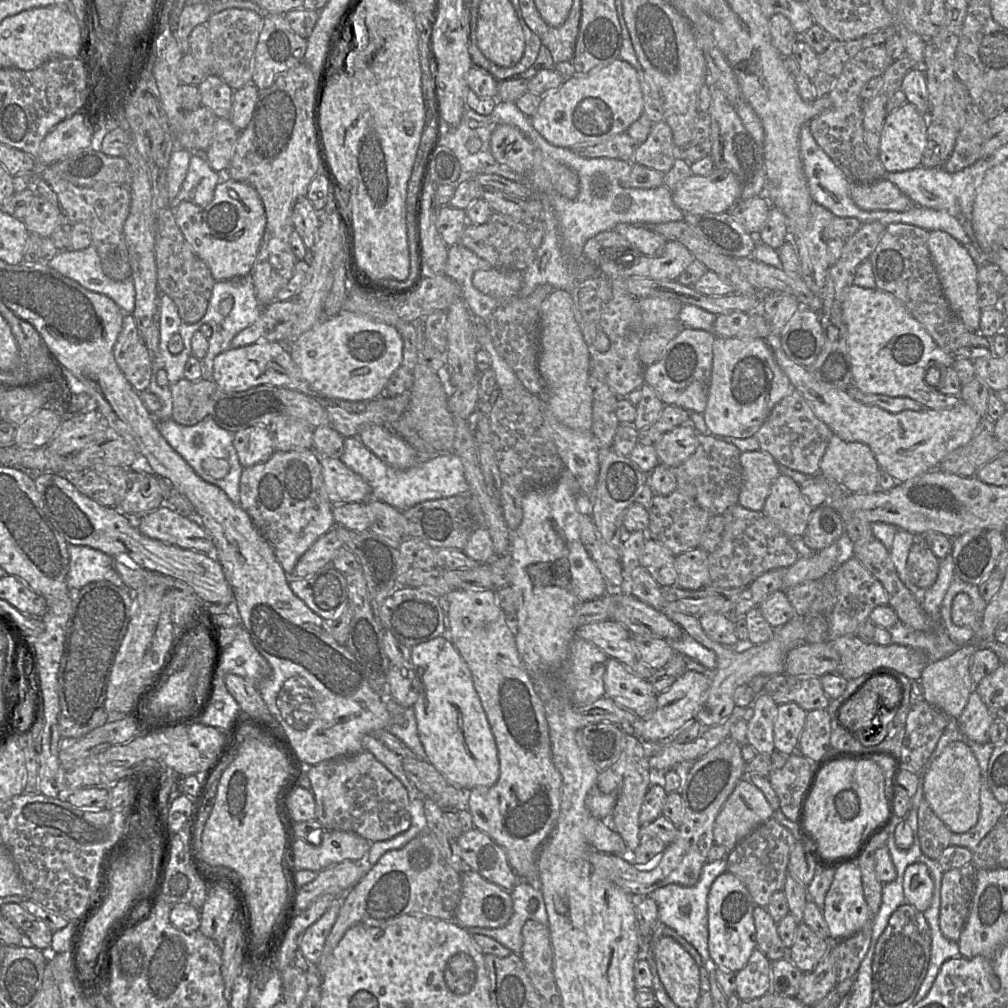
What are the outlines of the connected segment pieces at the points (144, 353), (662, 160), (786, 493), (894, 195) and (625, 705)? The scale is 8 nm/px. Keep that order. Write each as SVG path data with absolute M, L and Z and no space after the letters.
M125 314L113 355L131 386L137 392L144 392L151 379L151 355L132 314Z
M661 121L653 123L647 139L636 146L632 161L666 173L678 157L679 149L674 144L672 130Z
M780 474L772 483L762 512L788 537L802 537L814 508L801 492L801 485Z
M885 177L871 183L852 183L851 196L865 211L903 212L914 205L910 198Z
M609 658L604 674L605 696L620 705L624 710L632 712L638 719L649 716L656 707L657 693L649 680L638 676L631 668L616 659Z

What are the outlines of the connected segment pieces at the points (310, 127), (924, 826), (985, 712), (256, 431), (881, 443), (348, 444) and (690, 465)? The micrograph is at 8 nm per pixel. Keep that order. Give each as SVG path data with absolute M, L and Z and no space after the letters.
M303 61L279 74L270 87L259 90L251 121L239 133L227 169L231 180L248 183L256 189L265 209L266 228L258 255L250 272L250 279L255 286L258 302L264 308L276 300L277 293L294 275L294 269L299 260L290 245L290 236L294 231L293 208L297 199L306 195L313 178L324 171L321 156L322 134L318 115L321 94L317 90L318 83L316 76Z
M926 800L918 808L918 836L923 854L938 860L950 844L953 832L937 817Z
M976 691L972 692L967 705L958 718L961 732L977 743L988 743L990 726L996 717Z
M253 426L233 434L233 445L243 468L266 462L275 452L265 426Z
M770 334L765 339L775 360L789 378L794 389L805 398L814 414L833 433L847 442L861 442L869 446L881 470L899 482L908 481L937 468L951 452L967 445L973 438L983 417L970 405L961 401L951 409L903 410L890 412L877 406L863 404L846 390L828 386L813 377L808 368L790 360L779 345L779 336Z
M346 437L340 460L369 484L371 499L385 502L399 511L405 511L424 501L468 494L469 491L462 460L455 453L435 454L428 460L419 460L409 469L399 470L374 454L358 437Z
M697 434L695 452L680 465L669 469L676 478L677 487L695 497L711 515L723 515L729 507L738 503L743 481L741 453L735 445L718 440L711 434Z

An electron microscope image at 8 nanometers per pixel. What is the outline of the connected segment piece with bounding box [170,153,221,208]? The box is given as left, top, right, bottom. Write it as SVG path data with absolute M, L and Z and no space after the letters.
M192 153L186 177L175 199L170 200L170 208L181 202L206 206L220 182L218 172L212 169L205 156L202 153Z

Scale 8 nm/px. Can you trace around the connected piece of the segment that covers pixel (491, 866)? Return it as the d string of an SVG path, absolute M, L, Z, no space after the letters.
M474 827L462 833L457 843L468 867L489 882L508 892L519 882L504 849L482 830Z

